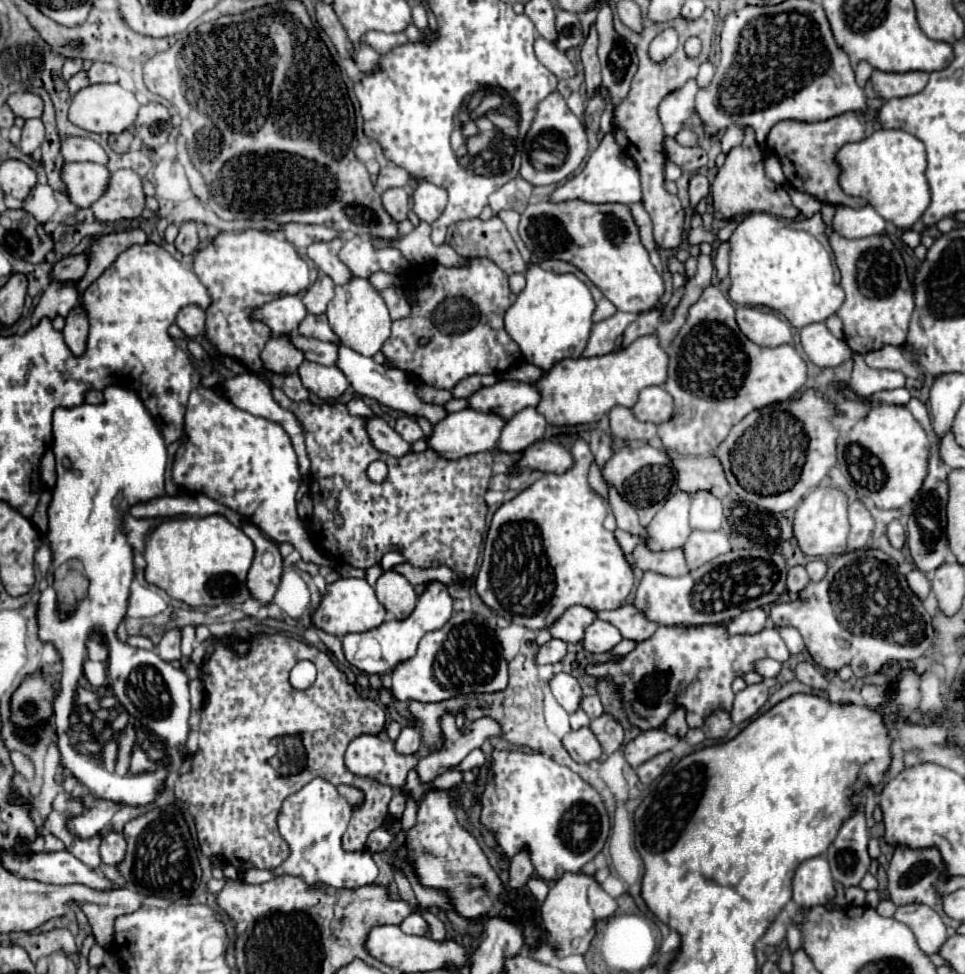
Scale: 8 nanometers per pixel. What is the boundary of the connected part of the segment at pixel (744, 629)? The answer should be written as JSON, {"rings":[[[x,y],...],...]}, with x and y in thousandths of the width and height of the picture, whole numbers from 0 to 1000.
{"rings":[[[780,625],[780,627],[774,627],[774,629],[768,629],[766,633],[762,633],[758,640],[755,640],[755,650],[758,652],[764,652],[764,650],[787,650],[791,644],[793,644],[793,638],[795,638],[795,631],[791,625]]]}

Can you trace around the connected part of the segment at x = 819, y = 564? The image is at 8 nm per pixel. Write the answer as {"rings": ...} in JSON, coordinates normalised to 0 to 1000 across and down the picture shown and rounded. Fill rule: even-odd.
{"rings":[[[851,574],[838,576],[834,582],[836,582],[836,588],[838,588],[840,597],[851,597],[851,592],[855,592],[855,588],[857,588],[857,578],[851,576]]]}

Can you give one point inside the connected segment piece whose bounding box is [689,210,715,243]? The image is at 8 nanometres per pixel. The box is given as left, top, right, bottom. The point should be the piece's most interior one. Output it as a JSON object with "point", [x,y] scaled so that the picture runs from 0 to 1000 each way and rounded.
{"point":[722,240]}

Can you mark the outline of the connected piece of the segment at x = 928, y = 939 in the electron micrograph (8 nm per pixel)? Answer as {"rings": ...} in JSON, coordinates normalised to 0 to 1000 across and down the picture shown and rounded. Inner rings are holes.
{"rings":[[[936,929],[930,931],[927,944],[944,952],[944,956],[950,962],[952,972],[961,978],[973,978],[975,970],[981,966],[981,952],[977,944],[963,933],[961,929]]]}

